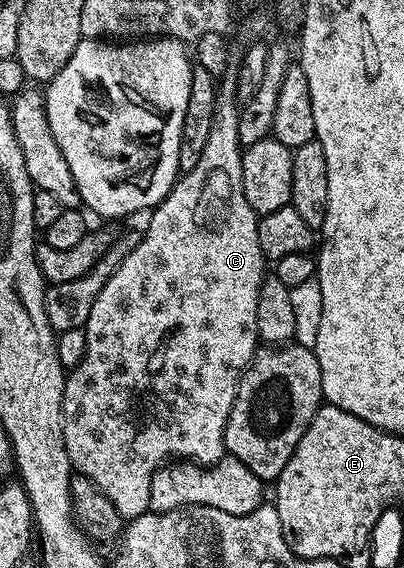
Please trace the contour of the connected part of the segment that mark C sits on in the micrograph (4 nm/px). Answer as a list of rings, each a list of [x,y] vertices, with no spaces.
[[[227,71],[217,82],[216,111],[212,119],[212,131],[208,134],[208,143],[204,143],[200,163],[194,169],[185,170],[170,188],[170,194],[159,205],[154,206],[149,214],[150,222],[145,222],[144,225],[146,231],[144,239],[124,259],[124,263],[116,267],[108,283],[104,283],[104,291],[96,295],[96,303],[92,303],[92,315],[88,315],[88,323],[84,330],[86,350],[80,363],[69,370],[66,378],[62,400],[62,426],[64,427],[64,447],[68,451],[68,459],[73,472],[93,477],[96,487],[100,487],[100,491],[104,491],[104,495],[112,499],[112,507],[120,511],[123,522],[126,523],[148,512],[152,475],[160,466],[167,464],[171,459],[185,459],[200,465],[214,465],[221,457],[227,456],[224,431],[238,394],[238,380],[260,345],[256,331],[256,299],[268,265],[260,251],[259,214],[254,212],[254,208],[244,195],[244,179],[242,178],[244,146],[240,143],[240,127],[238,126],[240,102],[236,95],[236,77],[237,72]]]

